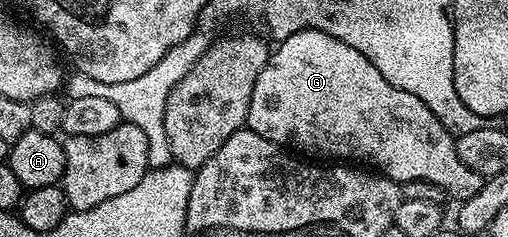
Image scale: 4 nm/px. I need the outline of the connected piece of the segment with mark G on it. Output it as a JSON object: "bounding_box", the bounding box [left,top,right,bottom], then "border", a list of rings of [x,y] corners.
{"bounding_box":[247,28,485,200],"border":[[[302,28],[276,43],[263,72],[259,72],[259,80],[255,80],[247,126],[259,136],[301,156],[360,164],[398,184],[415,180],[439,184],[450,199],[464,200],[475,196],[485,183],[479,172],[467,168],[467,164],[459,160],[450,127],[438,122],[431,108],[427,108],[419,96],[403,92],[403,88],[395,88],[395,84],[387,81],[383,72],[379,72],[363,52],[355,52],[351,44],[343,44],[343,40],[327,36],[327,32]]]}

